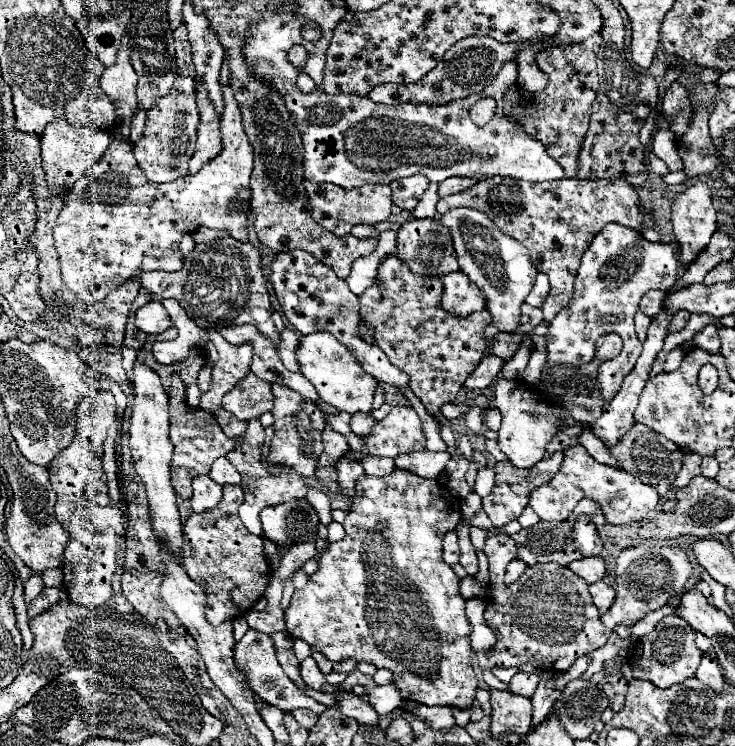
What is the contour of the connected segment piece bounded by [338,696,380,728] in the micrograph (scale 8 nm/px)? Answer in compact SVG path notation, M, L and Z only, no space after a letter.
M340 696L338 706L340 706L344 716L352 716L364 726L372 726L372 728L378 726L380 716L374 712L374 708L368 702L364 702L364 700L356 698L356 696Z

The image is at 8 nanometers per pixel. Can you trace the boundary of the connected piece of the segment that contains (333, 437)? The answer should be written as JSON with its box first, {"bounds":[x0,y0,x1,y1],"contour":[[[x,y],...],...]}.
{"bounds":[318,428,348,468],"contour":[[[330,428],[322,432],[322,442],[324,442],[324,454],[318,458],[318,468],[328,468],[334,466],[348,450],[346,438]]]}

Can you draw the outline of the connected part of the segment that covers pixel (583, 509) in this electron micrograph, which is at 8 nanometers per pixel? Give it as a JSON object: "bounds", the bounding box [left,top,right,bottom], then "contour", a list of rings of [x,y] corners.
{"bounds":[570,500,606,530],"contour":[[[580,500],[580,504],[574,508],[574,512],[570,514],[570,524],[574,524],[574,520],[578,518],[578,516],[588,516],[594,524],[596,524],[596,528],[600,530],[604,524],[606,524],[606,520],[604,520],[604,514],[600,512],[600,508],[598,508],[598,504],[596,502],[592,502],[592,500]]]}

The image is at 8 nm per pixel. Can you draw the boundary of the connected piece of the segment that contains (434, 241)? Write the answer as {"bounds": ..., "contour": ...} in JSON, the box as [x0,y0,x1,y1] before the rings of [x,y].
{"bounds":[398,218,460,276],"contour":[[[412,218],[404,222],[404,226],[398,230],[398,254],[410,264],[412,272],[422,276],[442,276],[456,272],[460,268],[456,260],[456,252],[452,248],[452,236],[448,228],[444,228],[436,218],[434,220]]]}

